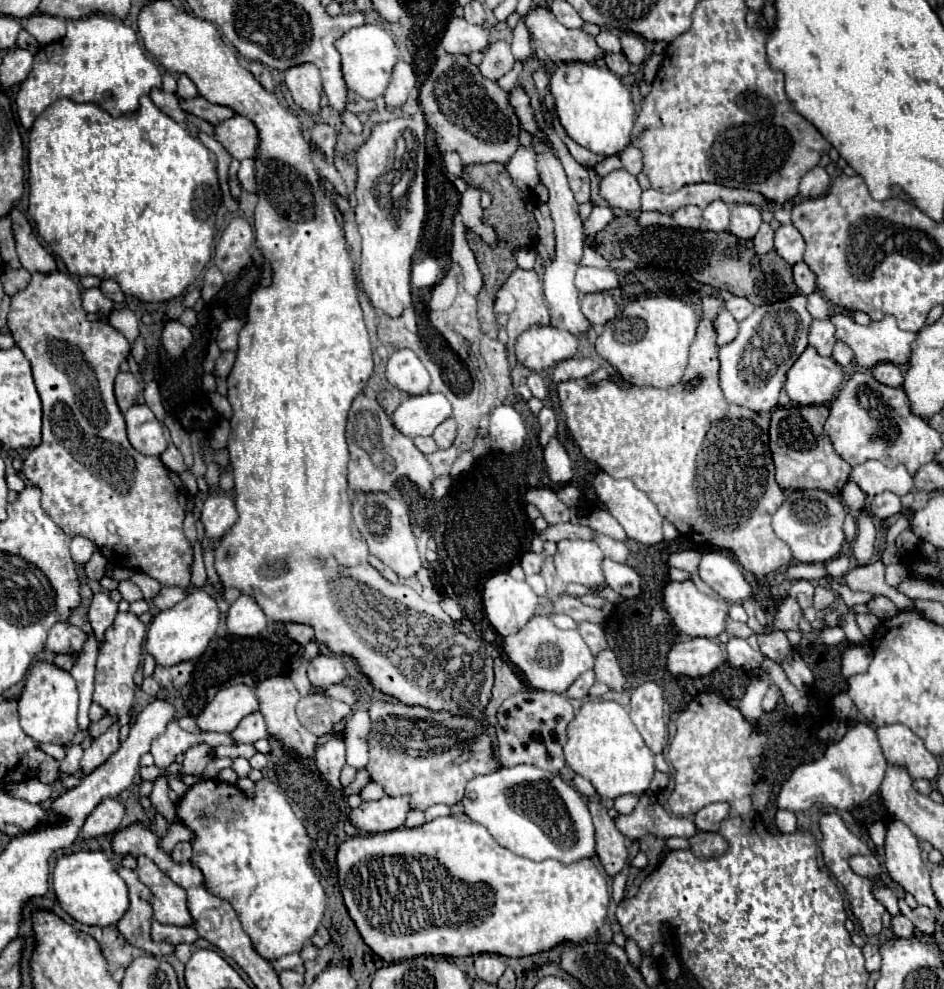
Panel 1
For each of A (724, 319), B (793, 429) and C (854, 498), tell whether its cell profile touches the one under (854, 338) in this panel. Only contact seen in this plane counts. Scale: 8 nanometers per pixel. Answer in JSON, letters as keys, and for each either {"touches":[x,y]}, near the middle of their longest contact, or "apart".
{"A":"apart","B":"apart","C":"apart"}

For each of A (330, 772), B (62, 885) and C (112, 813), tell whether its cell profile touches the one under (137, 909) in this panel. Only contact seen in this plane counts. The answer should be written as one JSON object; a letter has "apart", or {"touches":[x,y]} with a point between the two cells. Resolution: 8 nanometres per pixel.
{"A":"apart","B":{"touches":[127,891]},"C":"apart"}

